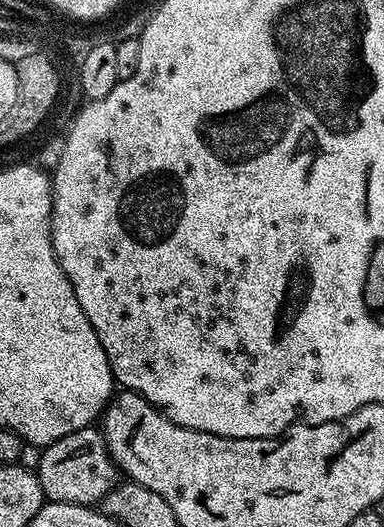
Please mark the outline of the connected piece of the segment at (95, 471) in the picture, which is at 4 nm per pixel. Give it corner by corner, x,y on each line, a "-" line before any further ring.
94,427
72,431
72,435
64,435
64,439
45,446
36,474
46,501
91,507
101,503
120,483
118,464
112,459
101,432

